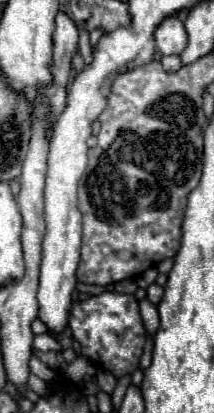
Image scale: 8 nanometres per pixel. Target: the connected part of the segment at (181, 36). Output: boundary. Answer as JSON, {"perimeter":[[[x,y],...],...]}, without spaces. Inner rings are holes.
{"perimeter":[[[167,16],[155,28],[155,42],[161,54],[181,54],[187,46],[187,32],[177,16]]]}

